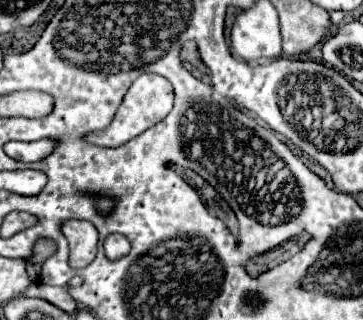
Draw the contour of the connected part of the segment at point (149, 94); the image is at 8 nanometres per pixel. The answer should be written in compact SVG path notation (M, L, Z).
M142 74L132 86L130 90L126 92L124 96L124 102L120 106L120 110L116 112L116 118L112 120L110 128L102 130L102 132L92 132L88 136L84 136L86 142L90 144L96 144L96 146L106 146L106 148L112 148L112 146L120 146L132 138L136 138L138 134L142 134L144 130L156 126L158 122L162 122L170 110L174 108L174 90L172 90L172 84L158 76L158 74Z

